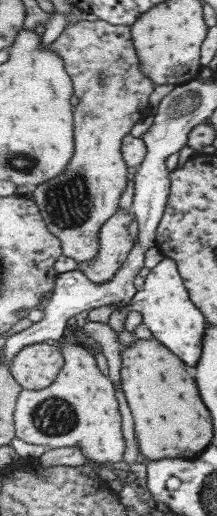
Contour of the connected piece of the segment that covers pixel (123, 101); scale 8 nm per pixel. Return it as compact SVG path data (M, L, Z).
M98 18L95 21L80 20L68 25L50 47L64 58L66 69L73 78L75 96L79 103L75 107L76 152L62 175L45 181L32 191L32 198L41 209L49 229L61 238L63 255L77 263L96 260L100 253L100 233L106 220L116 212L118 197L126 185L126 167L120 159L122 139L130 127L148 113L148 95L154 89L153 81L140 73L138 56L132 41L132 32L126 25L110 25Z

